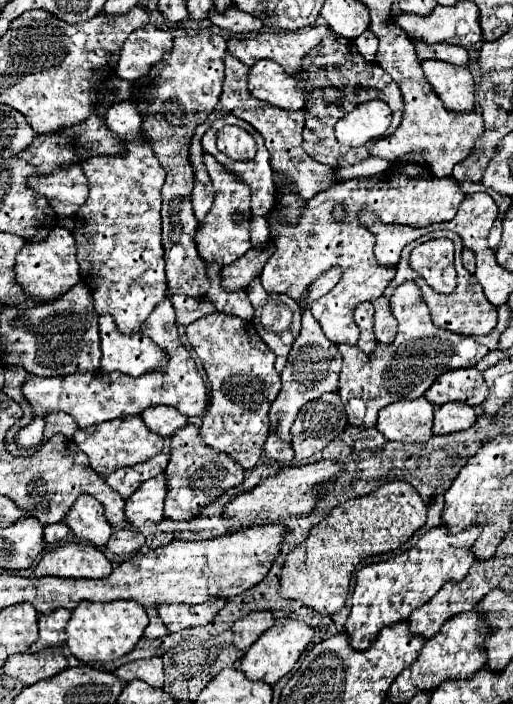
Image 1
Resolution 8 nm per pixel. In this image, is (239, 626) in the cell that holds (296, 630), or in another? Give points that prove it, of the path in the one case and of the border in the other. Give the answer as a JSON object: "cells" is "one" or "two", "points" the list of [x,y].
{"cells":"two","points":[[244,653],[257,640],[259,640],[260,635],[262,635],[262,633],[268,632],[268,629],[271,629],[275,625],[275,618]]}

